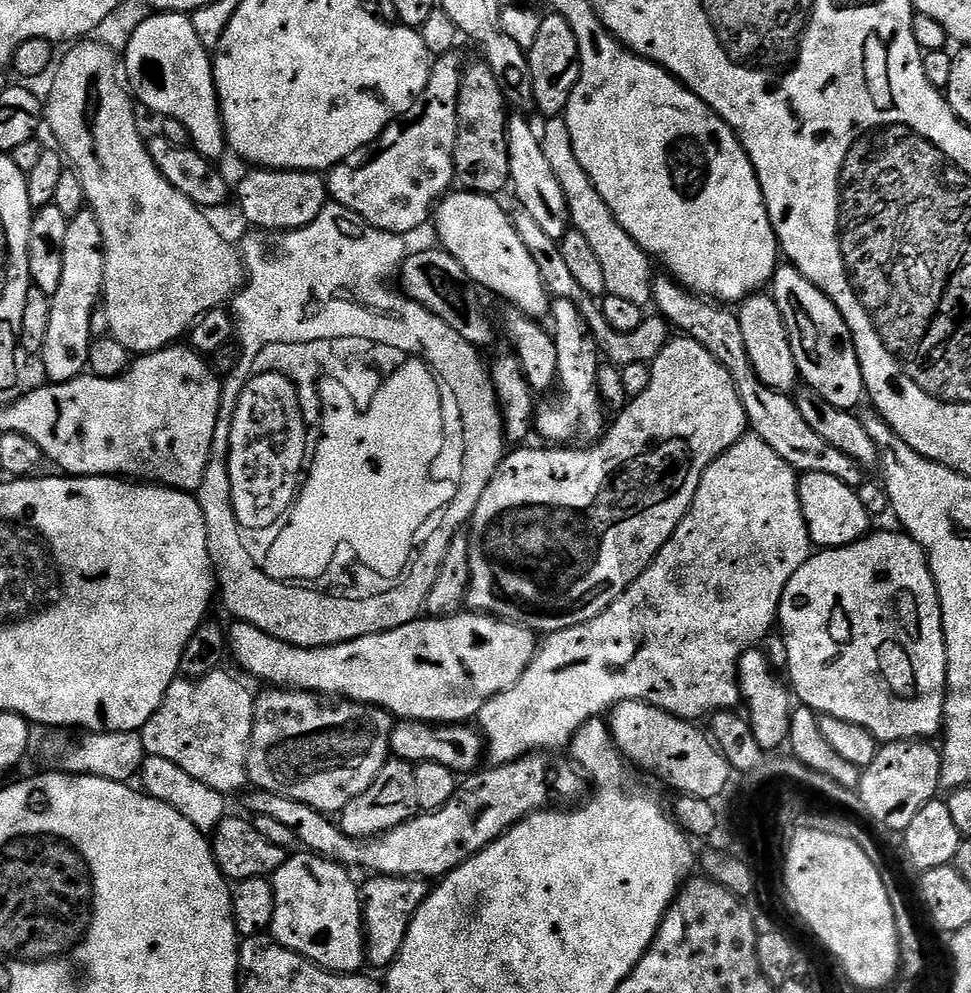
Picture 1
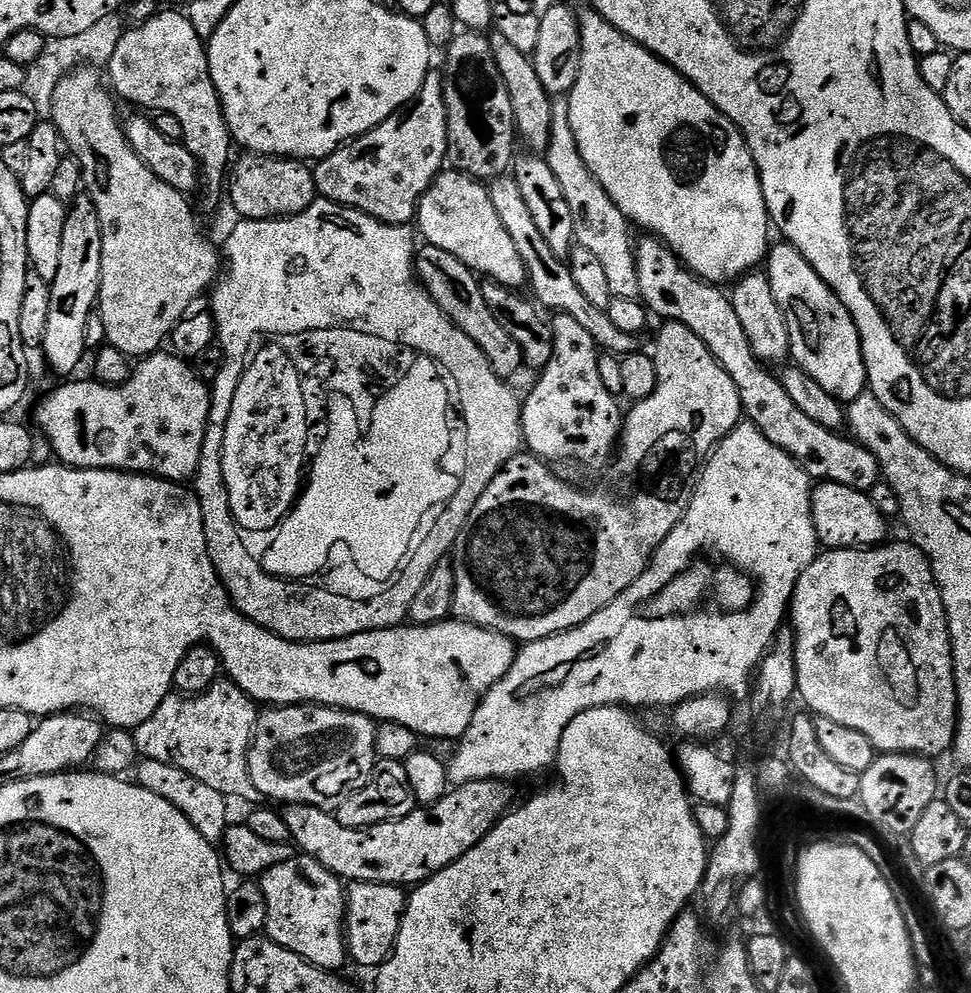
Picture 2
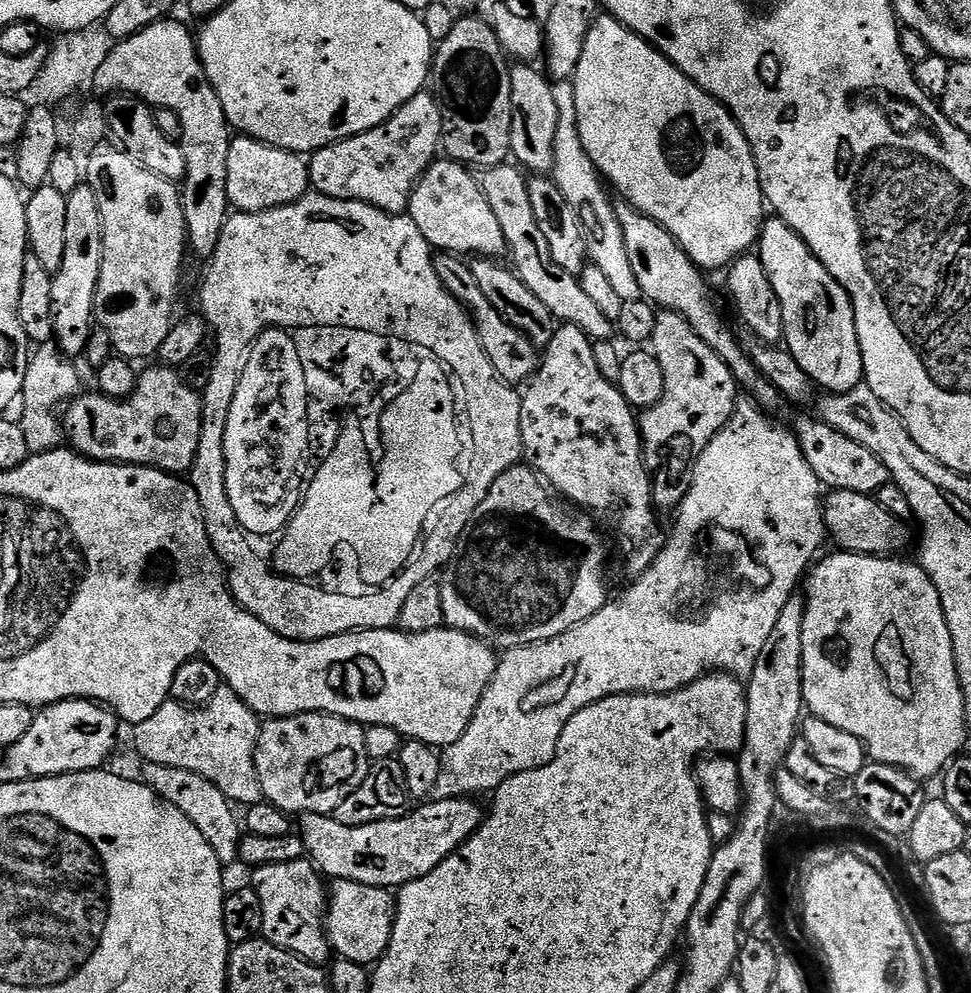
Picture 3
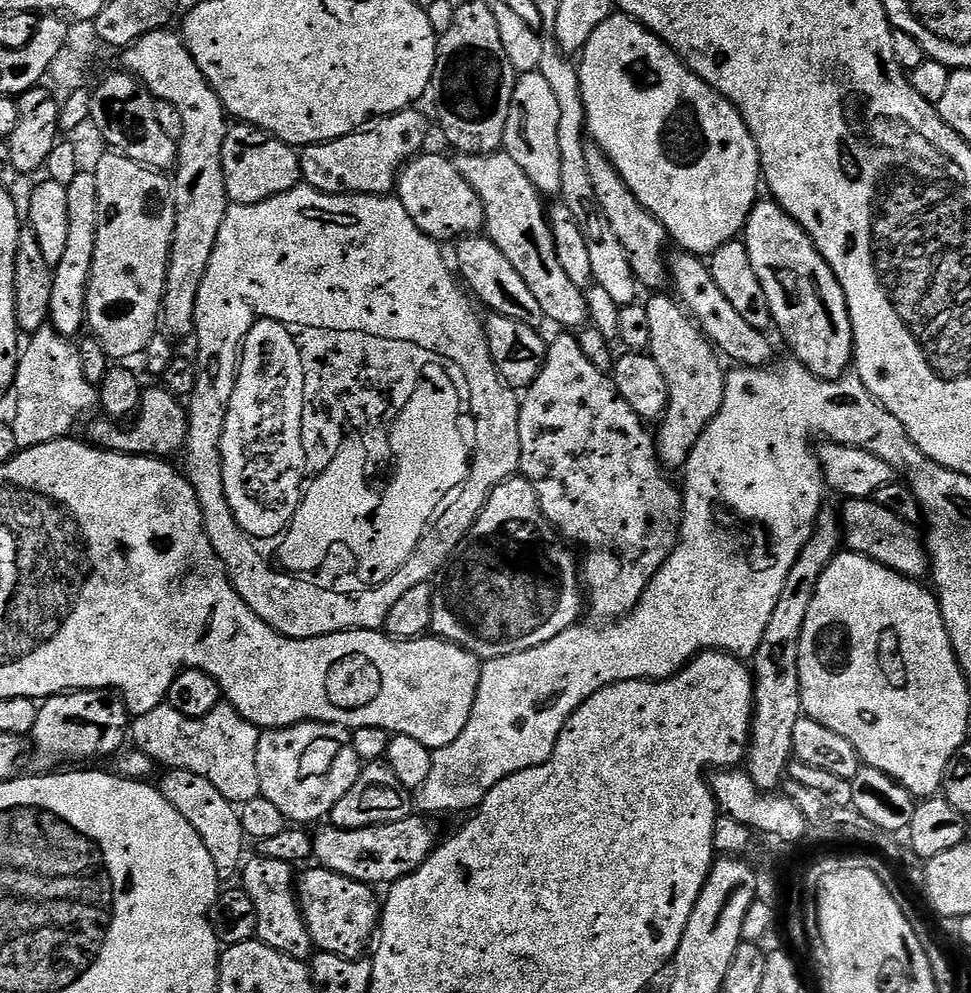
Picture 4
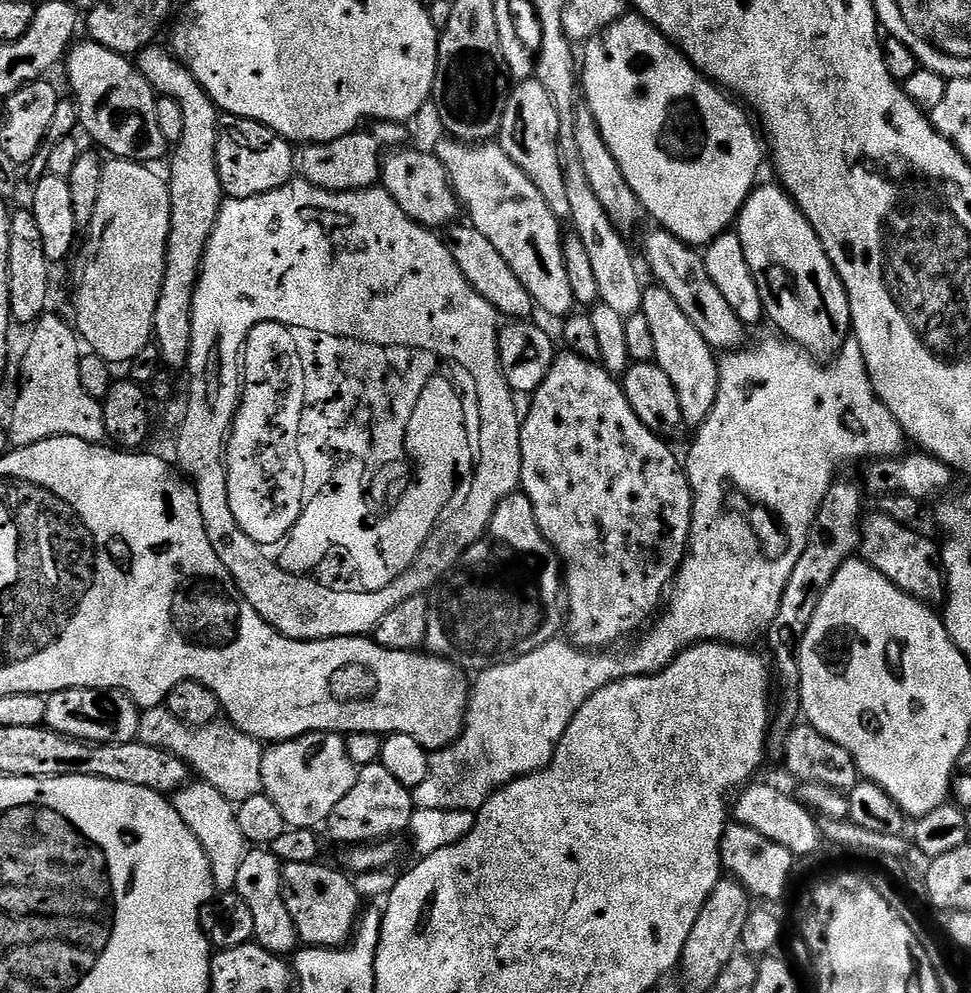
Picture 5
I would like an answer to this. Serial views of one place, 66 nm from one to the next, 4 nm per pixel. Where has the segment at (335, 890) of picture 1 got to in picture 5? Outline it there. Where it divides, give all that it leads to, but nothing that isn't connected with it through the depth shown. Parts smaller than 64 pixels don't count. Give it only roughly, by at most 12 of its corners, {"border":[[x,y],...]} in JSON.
{"border":[[256,846],[234,890],[254,913],[255,943],[281,958],[298,937],[282,865]]}

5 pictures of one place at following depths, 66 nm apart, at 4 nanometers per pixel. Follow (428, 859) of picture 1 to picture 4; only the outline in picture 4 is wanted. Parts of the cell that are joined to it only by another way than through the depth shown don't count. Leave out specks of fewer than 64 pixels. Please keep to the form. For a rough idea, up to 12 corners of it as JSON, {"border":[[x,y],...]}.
{"border":[[423,815],[315,833],[315,863],[391,886],[437,847]]}

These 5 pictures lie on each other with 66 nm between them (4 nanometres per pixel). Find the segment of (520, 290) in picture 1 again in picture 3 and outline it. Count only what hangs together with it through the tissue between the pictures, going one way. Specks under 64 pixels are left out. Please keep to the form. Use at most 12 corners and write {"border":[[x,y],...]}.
{"border":[[433,160],[407,215],[441,253],[500,258],[481,181]]}

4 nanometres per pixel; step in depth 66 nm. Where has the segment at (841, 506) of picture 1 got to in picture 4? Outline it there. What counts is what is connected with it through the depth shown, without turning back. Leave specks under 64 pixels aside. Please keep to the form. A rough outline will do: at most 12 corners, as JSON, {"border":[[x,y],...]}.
{"border":[[874,498],[847,499],[842,538],[912,580],[929,575],[926,536]]}

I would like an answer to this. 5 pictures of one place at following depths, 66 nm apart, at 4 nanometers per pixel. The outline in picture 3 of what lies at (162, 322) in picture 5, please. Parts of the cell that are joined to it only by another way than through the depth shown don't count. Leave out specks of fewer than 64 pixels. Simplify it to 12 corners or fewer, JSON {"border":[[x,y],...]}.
{"border":[[165,18],[98,67],[113,93],[174,110],[187,247],[230,215],[232,136],[195,35]]}

